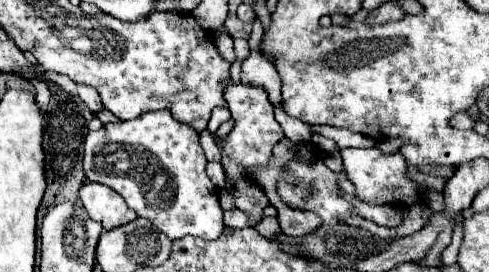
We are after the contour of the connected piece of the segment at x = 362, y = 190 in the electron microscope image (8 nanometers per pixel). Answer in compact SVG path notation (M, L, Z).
M377 147L371 149L345 149L341 151L343 155L343 169L349 177L349 181L355 187L355 195L369 203L369 205L387 205L387 203L397 203L403 207L411 207L415 203L425 203L425 195L429 193L427 187L415 185L411 177L407 177L407 165L405 157L401 151L397 153L383 153Z

